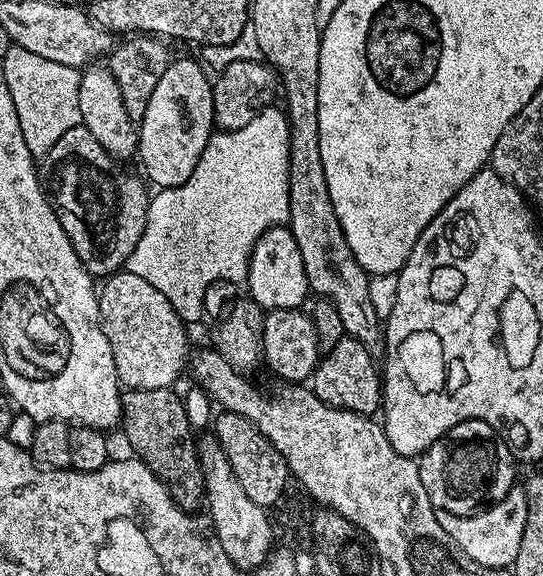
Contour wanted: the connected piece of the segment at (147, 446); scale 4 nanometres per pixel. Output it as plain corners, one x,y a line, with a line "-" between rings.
154,385
149,390
127,390
121,396
120,428
126,434
130,447
135,456
150,466
150,472
160,480
170,492
174,502
184,511
197,512
204,503
204,480
202,478
202,466
200,464
200,453
195,447
190,435
192,426
187,417
186,404
183,396
169,391
169,386

